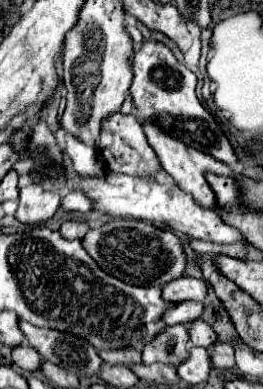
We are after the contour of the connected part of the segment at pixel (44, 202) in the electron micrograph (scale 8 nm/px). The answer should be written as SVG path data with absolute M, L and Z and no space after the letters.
M28 184L20 188L20 206L16 210L16 218L24 224L46 222L54 216L60 206L60 194L52 190L44 190L38 184Z

